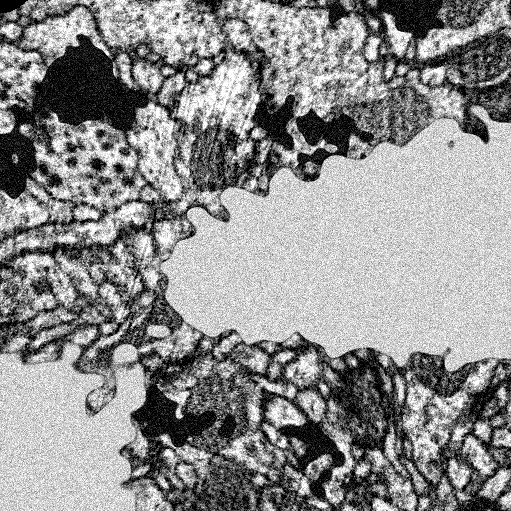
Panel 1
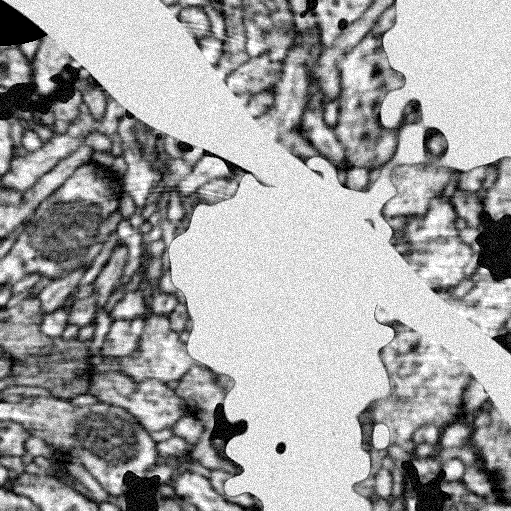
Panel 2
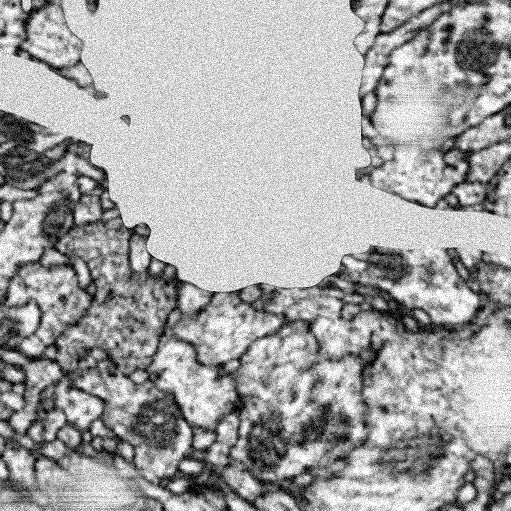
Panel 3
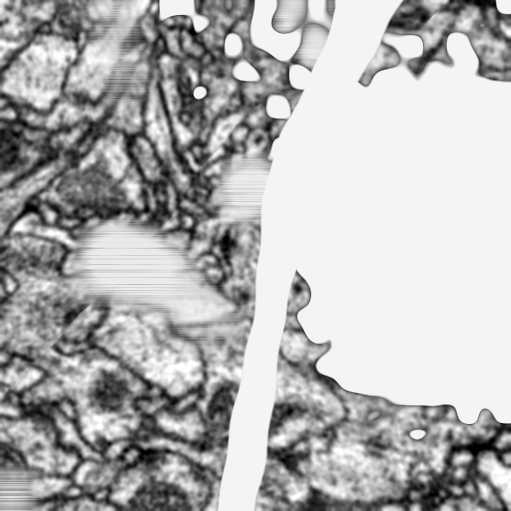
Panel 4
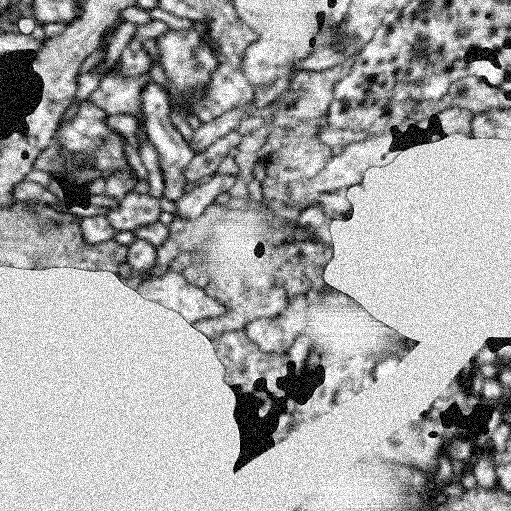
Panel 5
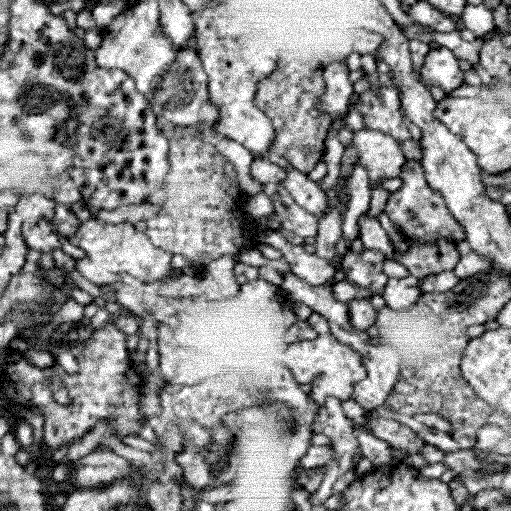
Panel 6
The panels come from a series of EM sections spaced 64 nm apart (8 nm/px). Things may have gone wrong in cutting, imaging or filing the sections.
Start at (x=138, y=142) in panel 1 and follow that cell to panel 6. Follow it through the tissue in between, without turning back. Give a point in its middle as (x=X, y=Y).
(x=112, y=250)

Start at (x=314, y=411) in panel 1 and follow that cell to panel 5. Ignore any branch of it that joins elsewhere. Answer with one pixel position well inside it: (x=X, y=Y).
(x=96, y=229)

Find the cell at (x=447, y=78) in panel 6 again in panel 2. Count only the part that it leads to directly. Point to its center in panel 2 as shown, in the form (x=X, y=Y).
(x=11, y=69)

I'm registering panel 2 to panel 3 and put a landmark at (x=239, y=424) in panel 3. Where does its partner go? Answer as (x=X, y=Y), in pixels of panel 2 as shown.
(x=199, y=431)

